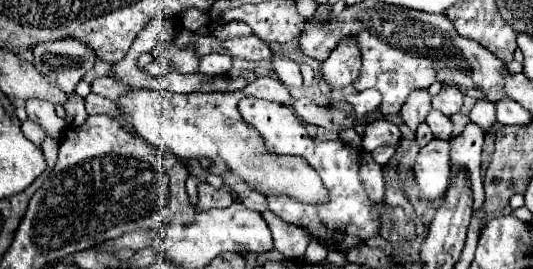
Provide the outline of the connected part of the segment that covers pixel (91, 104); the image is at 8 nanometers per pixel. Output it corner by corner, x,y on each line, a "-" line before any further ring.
90,93
86,97
86,111
88,115
100,115
100,113
110,113
112,111
112,103
96,93

